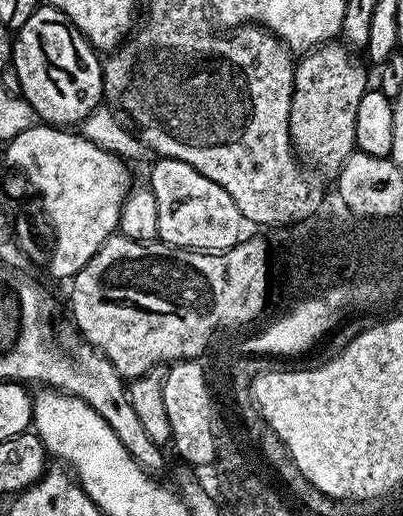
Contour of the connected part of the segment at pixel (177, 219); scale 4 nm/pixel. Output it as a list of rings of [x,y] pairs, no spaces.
[[[160,158],[155,162],[146,184],[157,203],[157,237],[163,243],[198,252],[225,252],[240,243],[240,211],[218,182],[210,182],[206,174],[198,174],[194,166],[181,160]]]

